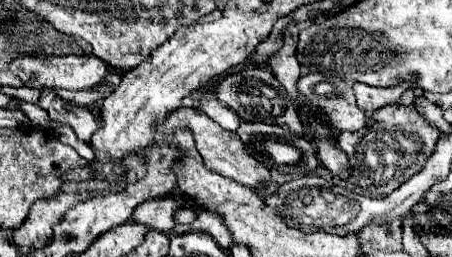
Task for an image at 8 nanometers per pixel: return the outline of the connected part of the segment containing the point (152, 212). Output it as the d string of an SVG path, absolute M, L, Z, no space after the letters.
M171 197L145 201L145 203L141 203L133 209L131 219L133 219L133 223L141 223L149 229L157 229L157 231L167 233L175 227L173 213L181 205L185 205L185 201L177 201L177 199L171 199Z

